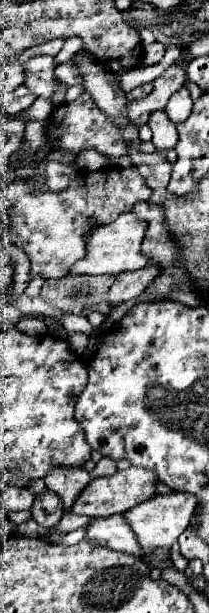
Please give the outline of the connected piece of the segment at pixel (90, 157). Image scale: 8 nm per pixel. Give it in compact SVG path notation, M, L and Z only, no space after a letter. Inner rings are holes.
M85 151L75 159L75 163L85 171L97 171L97 169L103 169L105 165L109 165L111 161L109 161L109 157L101 155L97 151Z

